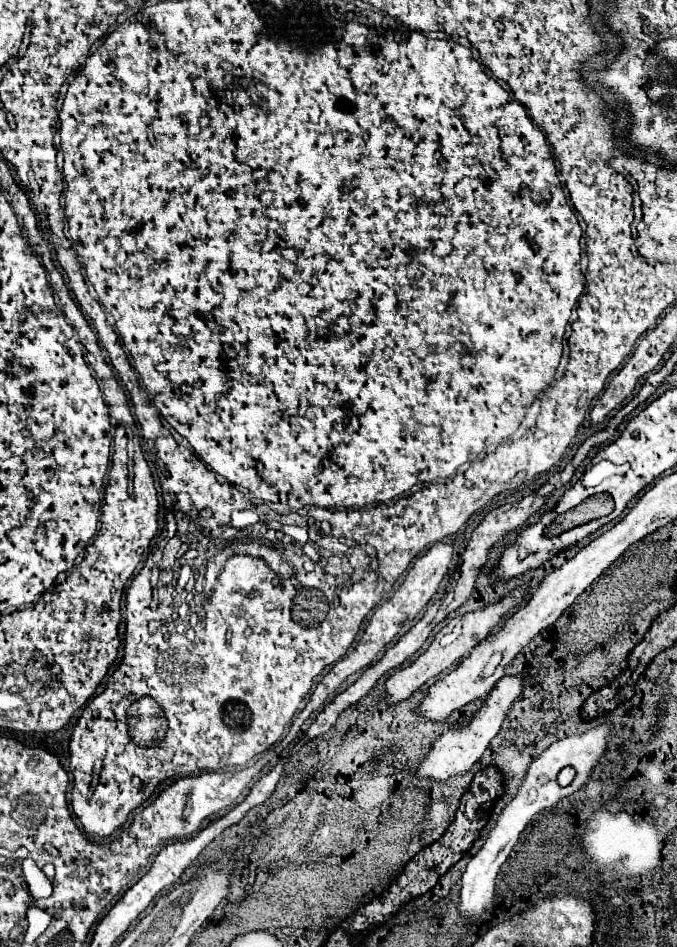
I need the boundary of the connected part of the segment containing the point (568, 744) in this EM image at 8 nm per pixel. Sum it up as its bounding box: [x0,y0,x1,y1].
[460,727,610,919]

